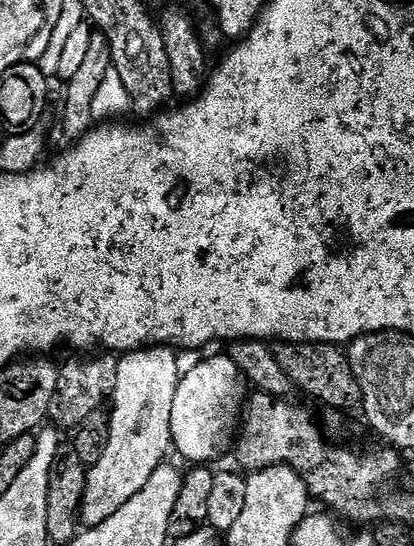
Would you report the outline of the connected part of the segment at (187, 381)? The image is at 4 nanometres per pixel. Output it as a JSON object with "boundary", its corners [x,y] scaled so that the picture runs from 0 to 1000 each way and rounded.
{"boundary":[[[553,648],[517,650],[478,665],[430,696],[425,727],[415,734],[411,800],[418,824],[432,826],[469,852],[507,852],[514,841],[558,824],[580,782],[589,733],[599,709],[580,676],[556,659]]]}

